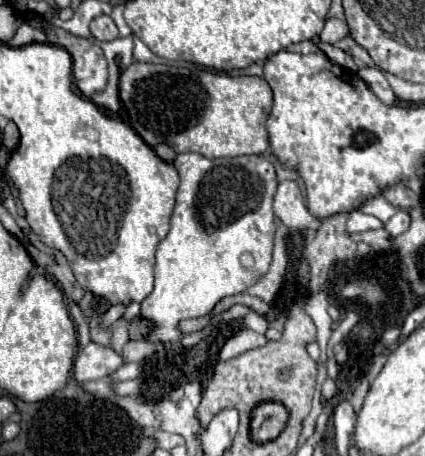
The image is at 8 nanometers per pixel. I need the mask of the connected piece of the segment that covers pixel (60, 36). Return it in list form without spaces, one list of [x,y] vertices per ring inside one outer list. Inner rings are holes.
[[[50,24],[48,42],[56,44],[72,56],[72,72],[76,86],[80,88],[84,98],[92,98],[94,94],[102,92],[108,82],[108,64],[104,58],[104,52],[98,44],[90,42],[88,38],[74,36],[64,28],[58,28]]]

